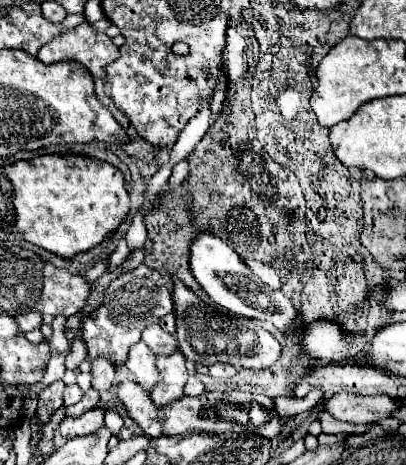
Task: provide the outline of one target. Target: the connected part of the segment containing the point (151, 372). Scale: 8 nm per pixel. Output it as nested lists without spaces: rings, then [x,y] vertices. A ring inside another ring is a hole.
[[[140,341],[138,345],[134,345],[134,349],[130,349],[130,357],[126,361],[126,367],[134,375],[132,379],[136,383],[140,383],[146,393],[150,393],[152,387],[158,383],[156,357],[154,357],[154,353],[150,353],[146,343]]]

